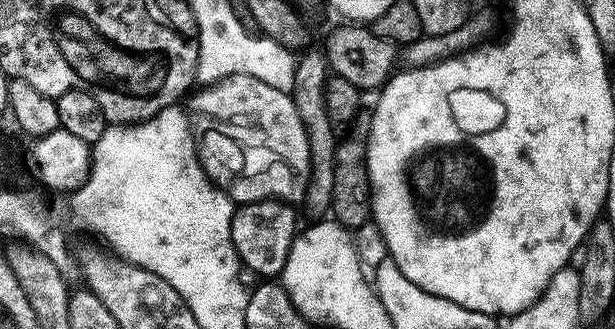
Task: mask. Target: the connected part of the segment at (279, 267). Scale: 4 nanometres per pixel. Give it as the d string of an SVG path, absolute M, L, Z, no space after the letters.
M264 199L258 203L242 203L233 212L231 241L237 250L242 268L254 271L257 277L277 277L285 268L289 250L298 234L297 215L292 206L276 199Z

